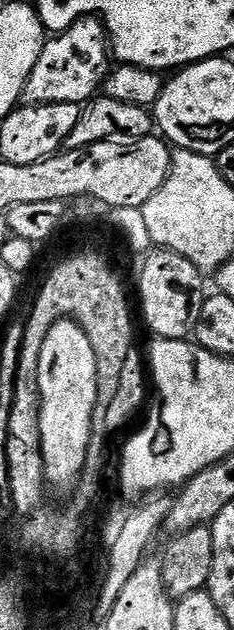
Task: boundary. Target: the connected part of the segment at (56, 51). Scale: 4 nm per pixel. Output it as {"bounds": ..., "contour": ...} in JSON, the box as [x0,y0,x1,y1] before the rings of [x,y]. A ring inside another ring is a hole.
{"bounds":[22,17,112,107],"contour":[[[87,17],[78,19],[67,29],[47,38],[40,53],[40,61],[32,68],[32,77],[24,85],[22,103],[27,107],[36,105],[56,105],[57,103],[76,103],[85,105],[103,90],[107,75],[112,70],[112,52],[106,34],[106,25],[101,18]]]}

